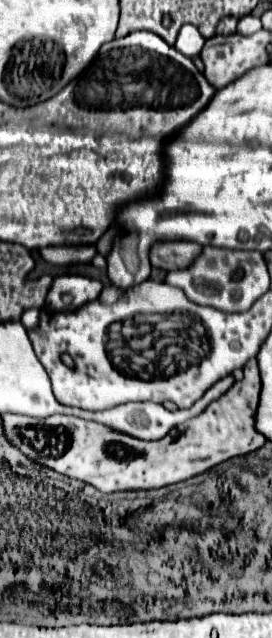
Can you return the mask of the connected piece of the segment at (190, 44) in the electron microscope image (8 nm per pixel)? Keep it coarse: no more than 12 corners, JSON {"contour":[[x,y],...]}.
{"contour":[[192,24],[178,32],[176,48],[188,58],[198,56],[204,36]]}

